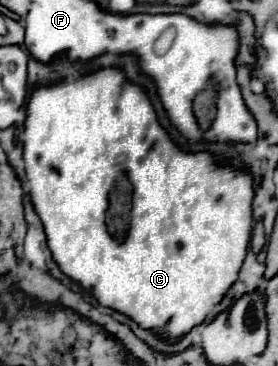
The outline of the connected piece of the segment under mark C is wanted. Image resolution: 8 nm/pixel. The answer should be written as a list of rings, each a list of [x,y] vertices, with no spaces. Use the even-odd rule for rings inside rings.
[[[102,68],[92,74],[64,78],[52,86],[36,86],[26,106],[22,144],[24,144],[24,162],[26,162],[28,184],[30,184],[30,196],[44,224],[52,258],[56,260],[56,264],[66,276],[80,282],[82,286],[92,286],[92,294],[102,306],[114,308],[130,316],[142,328],[160,332],[168,340],[178,340],[182,334],[190,332],[192,326],[200,324],[214,310],[214,306],[222,300],[224,292],[236,280],[238,268],[242,266],[242,260],[246,256],[246,248],[250,242],[252,200],[254,200],[250,172],[236,170],[234,166],[218,164],[214,154],[210,152],[196,152],[196,154],[182,152],[172,142],[168,132],[160,126],[146,90],[134,82],[128,82],[126,74],[120,68]]]

